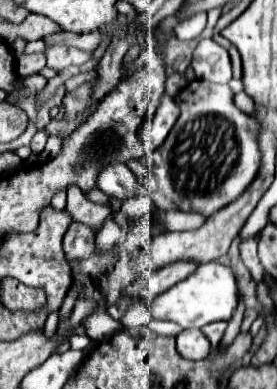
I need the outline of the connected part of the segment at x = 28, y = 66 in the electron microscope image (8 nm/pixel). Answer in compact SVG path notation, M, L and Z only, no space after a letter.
M22 53L22 55L16 59L16 73L28 77L28 75L38 73L44 65L46 65L46 53L32 53L32 55Z

